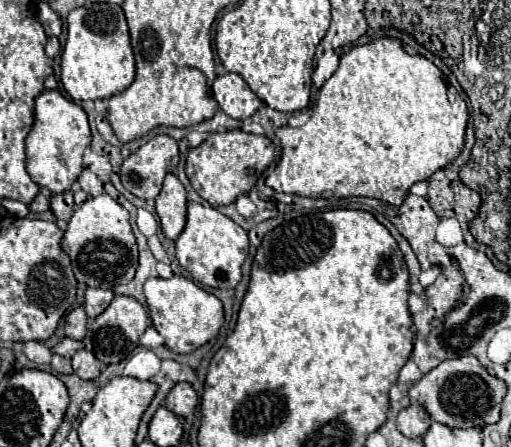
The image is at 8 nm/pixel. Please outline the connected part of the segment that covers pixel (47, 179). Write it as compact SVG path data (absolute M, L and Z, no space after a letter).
M45 89L35 99L35 119L27 135L27 171L31 179L51 193L63 193L71 189L73 181L83 171L83 151L91 143L91 131L87 113L65 99L57 89Z

